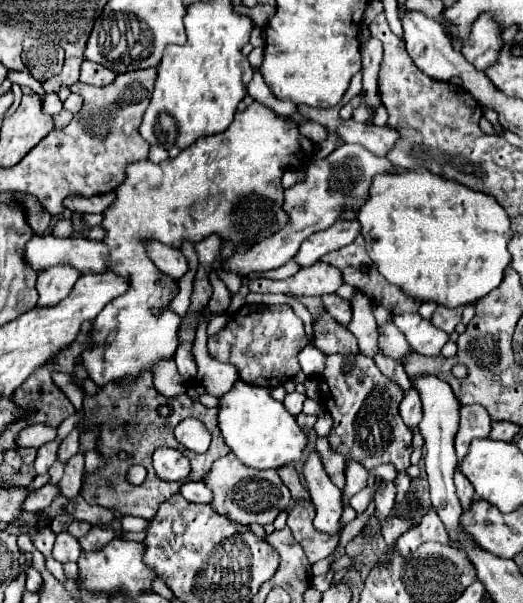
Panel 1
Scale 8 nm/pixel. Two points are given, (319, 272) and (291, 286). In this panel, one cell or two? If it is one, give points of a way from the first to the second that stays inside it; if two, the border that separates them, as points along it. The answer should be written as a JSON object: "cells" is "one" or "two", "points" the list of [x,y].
{"cells":"one","points":[[302,280]]}

